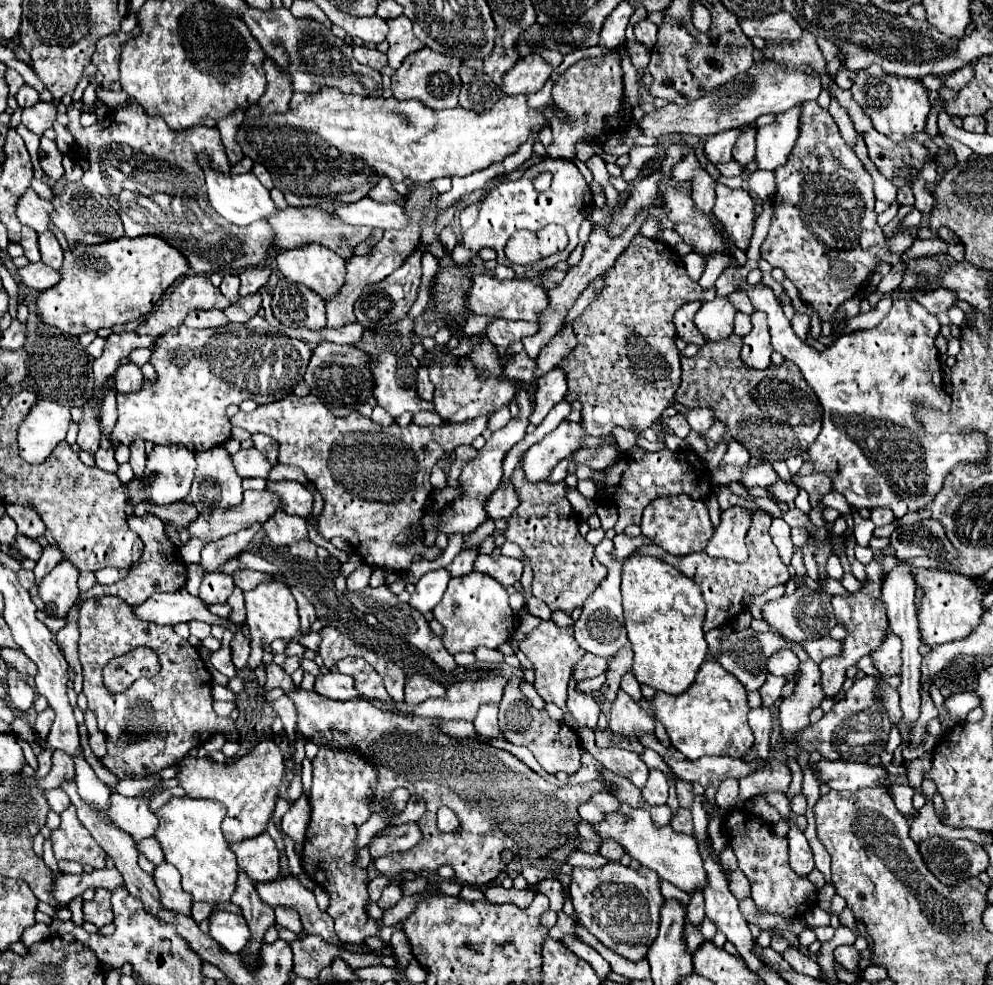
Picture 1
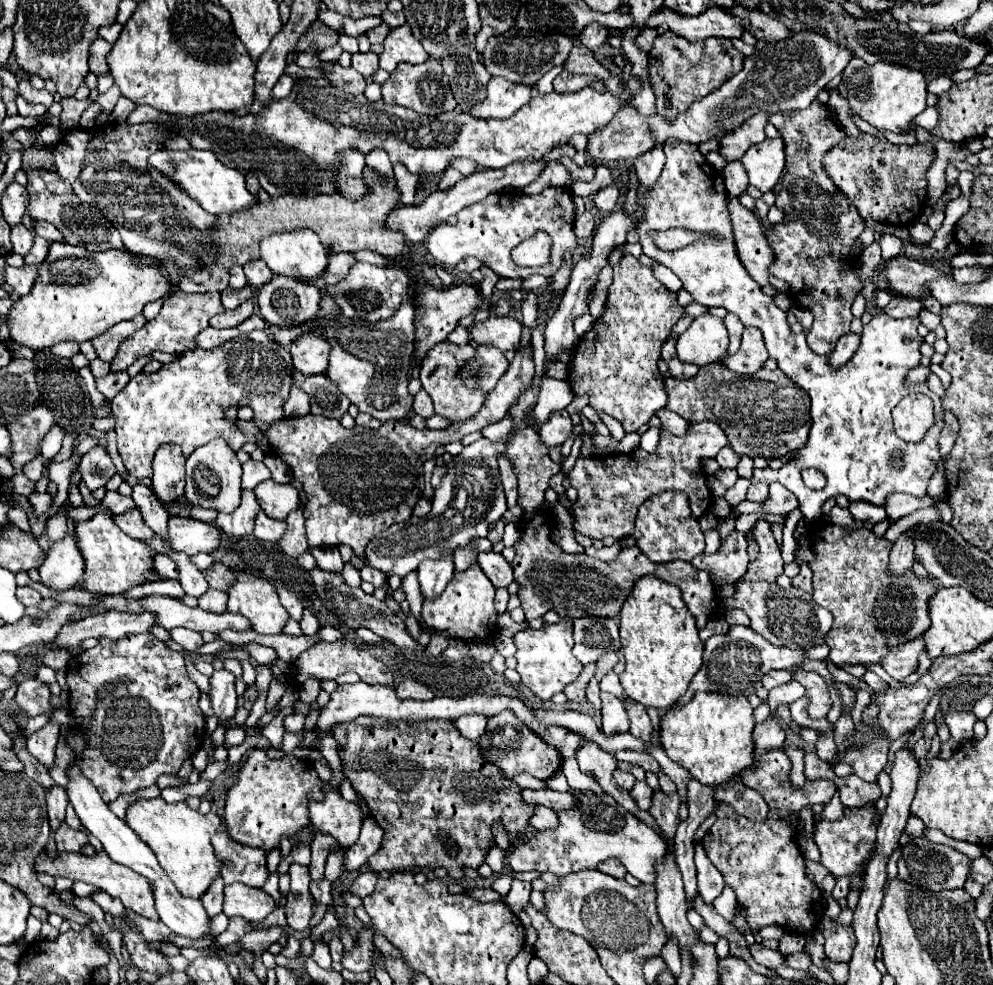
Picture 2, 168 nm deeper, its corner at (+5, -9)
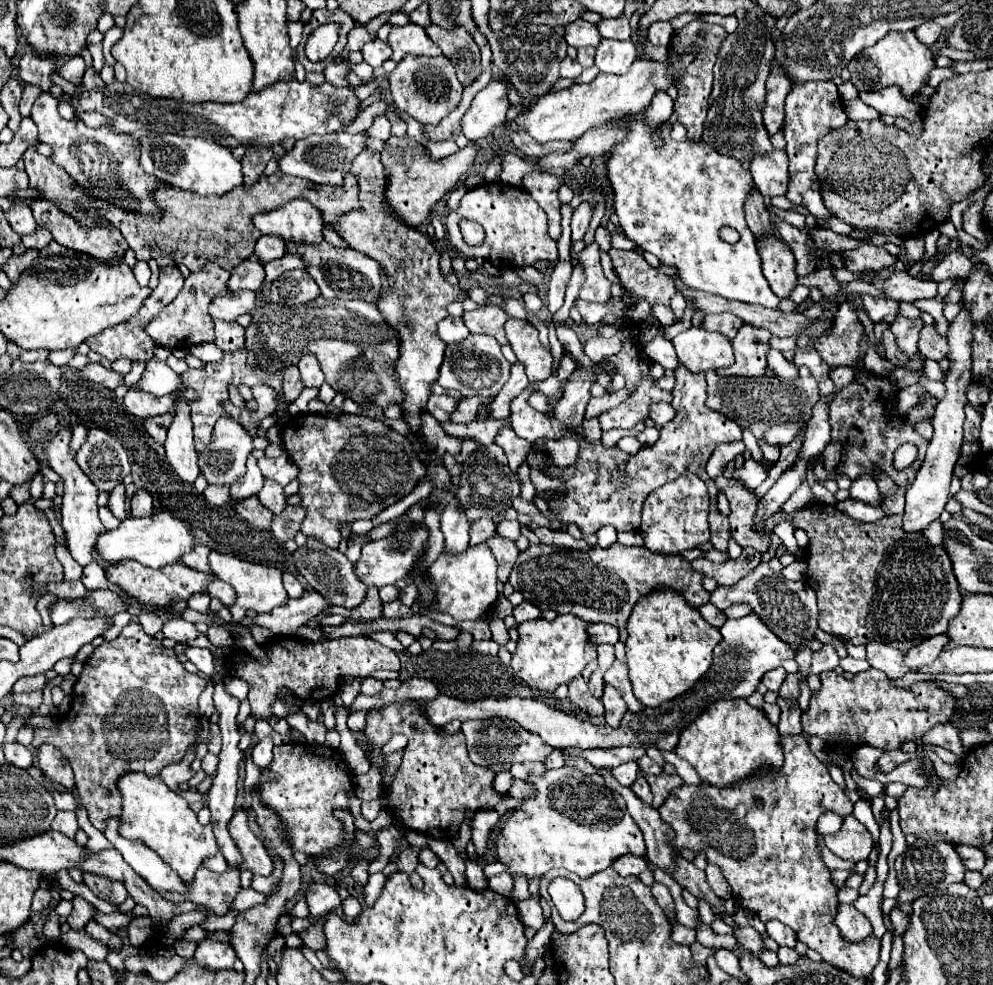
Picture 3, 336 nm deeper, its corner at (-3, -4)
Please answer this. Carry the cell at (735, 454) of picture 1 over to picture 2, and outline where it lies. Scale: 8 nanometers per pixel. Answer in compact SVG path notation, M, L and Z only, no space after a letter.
M722 448L722 452L716 456L716 462L720 464L720 468L736 468L738 462L740 462L740 456L730 448Z

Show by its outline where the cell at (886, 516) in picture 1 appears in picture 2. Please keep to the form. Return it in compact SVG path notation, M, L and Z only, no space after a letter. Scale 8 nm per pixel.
M856 502L850 504L850 514L860 520L860 522L868 522L868 524L878 524L882 520L886 520L886 510L884 508L876 508L874 504L864 504L864 502Z

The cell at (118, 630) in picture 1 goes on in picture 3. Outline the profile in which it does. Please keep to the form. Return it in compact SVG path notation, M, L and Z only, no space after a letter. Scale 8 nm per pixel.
M128 623L116 639L102 643L86 659L84 669L74 683L70 711L56 721L56 729L34 729L32 747L38 749L42 743L48 743L62 751L74 771L76 791L82 807L88 811L90 823L98 831L104 831L108 819L120 815L120 793L116 791L116 779L120 779L120 775L128 771L144 771L154 777L164 767L178 763L196 741L196 725L200 721L198 697L204 687L206 679L188 673L178 663L172 649L166 649L158 639L146 635L142 625Z

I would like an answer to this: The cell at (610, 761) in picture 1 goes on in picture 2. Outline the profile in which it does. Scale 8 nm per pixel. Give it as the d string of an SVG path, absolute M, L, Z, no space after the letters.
M616 770L616 772L614 772L614 780L618 782L618 786L622 786L622 788L626 788L626 790L632 790L632 786L634 786L634 782L636 782L636 778L634 778L630 772L622 772L622 770Z

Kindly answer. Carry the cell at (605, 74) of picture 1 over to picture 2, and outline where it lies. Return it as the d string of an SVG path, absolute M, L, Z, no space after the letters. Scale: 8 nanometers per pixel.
M562 72L554 78L554 90L560 92L560 94L566 94L566 92L578 92L580 88L594 88L596 92L604 92L606 86L602 80L598 80L596 76L592 74L586 74L586 76L578 76L578 74L570 74L570 72Z

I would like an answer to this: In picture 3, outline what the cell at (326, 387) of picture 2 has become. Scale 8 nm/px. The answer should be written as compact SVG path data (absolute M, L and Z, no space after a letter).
M292 365L292 367L286 367L286 371L284 371L284 377L282 377L282 395L280 395L280 399L282 401L288 401L288 403L292 403L296 397L298 397L298 393L302 391L304 387L300 387L300 381L298 381L298 369Z

